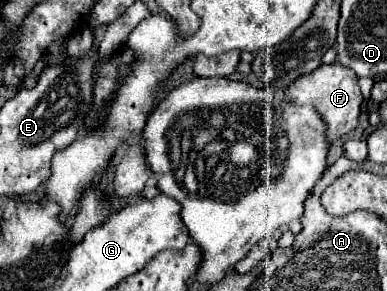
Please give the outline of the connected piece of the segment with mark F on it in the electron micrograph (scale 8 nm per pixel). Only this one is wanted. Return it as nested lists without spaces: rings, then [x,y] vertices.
[[[334,61],[330,65],[322,63],[312,73],[308,73],[304,77],[298,77],[286,89],[284,95],[286,95],[286,101],[294,103],[294,105],[316,105],[318,113],[326,119],[330,143],[334,139],[338,139],[340,135],[350,133],[358,123],[360,105],[362,105],[362,93],[360,93],[360,87],[358,87],[358,77],[356,77],[356,73],[352,73],[352,69],[340,65],[338,61]]]

